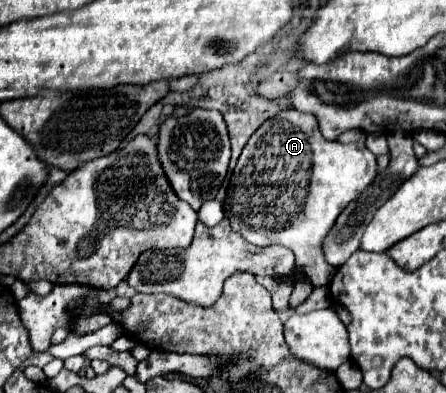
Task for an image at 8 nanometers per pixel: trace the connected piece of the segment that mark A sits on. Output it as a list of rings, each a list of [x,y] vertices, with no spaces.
[[[282,110],[280,114],[268,118],[268,122],[264,122],[244,146],[236,170],[230,178],[230,186],[224,200],[224,214],[232,222],[232,230],[242,234],[250,244],[280,244],[290,248],[296,256],[296,262],[300,262],[302,272],[310,278],[312,286],[328,286],[336,268],[330,266],[324,258],[324,238],[332,230],[340,212],[372,184],[376,174],[376,156],[366,146],[358,148],[356,142],[340,144],[324,140],[318,130],[318,122],[312,114]]]

